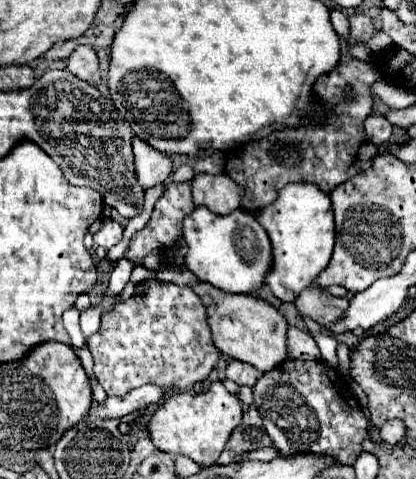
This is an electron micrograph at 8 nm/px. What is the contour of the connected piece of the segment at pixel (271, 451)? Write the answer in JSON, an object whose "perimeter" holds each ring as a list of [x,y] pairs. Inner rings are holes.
{"perimeter":[[[258,448],[254,452],[244,454],[242,460],[264,460],[264,462],[268,462],[268,460],[274,460],[276,456],[278,456],[278,450],[276,448]]]}

